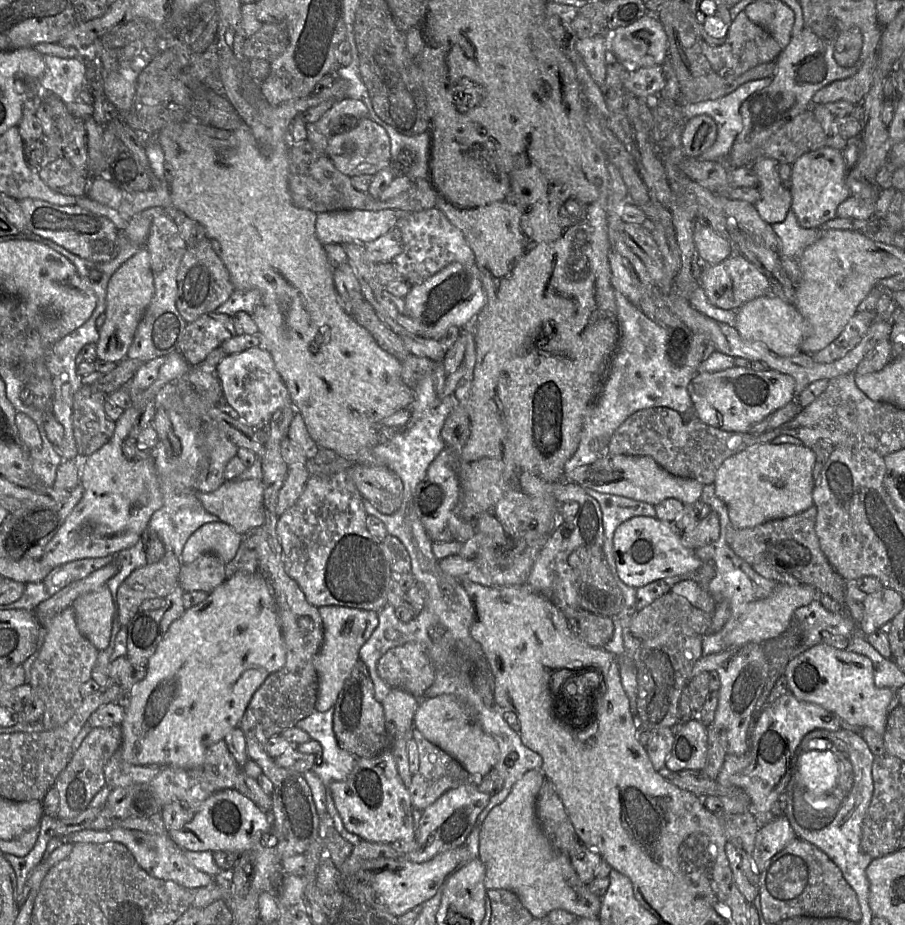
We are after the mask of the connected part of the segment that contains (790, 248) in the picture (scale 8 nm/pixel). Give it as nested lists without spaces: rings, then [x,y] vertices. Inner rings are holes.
[[[791,209],[782,222],[771,226],[779,239],[780,256],[796,261],[802,252],[823,234],[820,228],[808,229],[801,227]]]

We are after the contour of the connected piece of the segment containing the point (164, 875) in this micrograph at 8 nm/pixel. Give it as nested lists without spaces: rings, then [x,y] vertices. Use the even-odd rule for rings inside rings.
[[[115,828],[109,830],[95,831],[83,830],[61,837],[64,843],[72,845],[83,843],[104,844],[108,842],[125,845],[132,853],[139,866],[151,876],[173,881],[187,888],[201,888],[213,882],[213,877],[222,872],[213,859],[210,851],[188,851],[182,850],[171,840],[168,832],[146,834],[139,830],[128,830],[125,828]]]

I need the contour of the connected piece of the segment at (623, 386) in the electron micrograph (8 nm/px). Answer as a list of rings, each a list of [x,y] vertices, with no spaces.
[[[614,292],[614,296],[622,337],[595,406],[585,418],[578,448],[564,466],[565,473],[602,457],[603,454],[597,454],[590,449],[591,441],[598,436],[611,437],[629,416],[638,411],[666,407],[682,414],[694,409],[687,391],[694,372],[686,366],[676,366],[669,360],[666,330],[643,314],[622,293]]]

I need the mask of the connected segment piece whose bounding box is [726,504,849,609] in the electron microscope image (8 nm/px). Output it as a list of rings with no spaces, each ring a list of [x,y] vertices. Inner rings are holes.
[[[814,504],[813,506],[808,508],[807,510],[805,510],[797,515],[794,515],[794,516],[791,516],[788,518],[784,518],[784,519],[772,520],[772,521],[760,524],[760,525],[752,527],[752,528],[739,529],[739,528],[732,526],[732,524],[729,524],[729,529],[728,529],[727,535],[726,535],[727,542],[730,546],[730,548],[735,552],[735,554],[738,555],[740,558],[742,558],[747,563],[749,563],[750,565],[753,565],[755,563],[762,563],[762,562],[770,564],[770,565],[774,566],[777,570],[786,572],[786,573],[794,576],[802,584],[809,584],[809,585],[816,587],[818,590],[820,590],[821,593],[823,593],[825,595],[830,595],[833,599],[837,600],[839,603],[841,603],[842,605],[846,606],[849,609],[849,605],[847,605],[847,580],[845,578],[843,578],[838,572],[836,572],[836,570],[832,567],[832,565],[828,561],[827,557],[823,553],[822,548],[820,546],[819,538],[816,533],[816,519],[817,519],[817,507]]]

